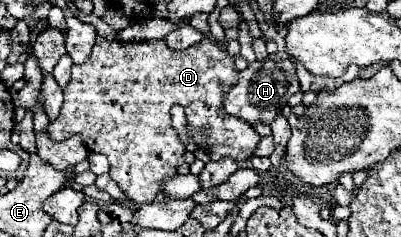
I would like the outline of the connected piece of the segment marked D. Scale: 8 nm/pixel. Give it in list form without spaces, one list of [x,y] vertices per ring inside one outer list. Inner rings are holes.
[[[97,36],[97,42],[93,44],[93,52],[87,62],[73,64],[73,76],[63,88],[65,102],[61,106],[59,118],[51,122],[47,130],[57,142],[69,138],[69,134],[79,134],[91,152],[101,152],[109,158],[109,176],[117,182],[117,186],[127,194],[129,200],[137,204],[153,202],[163,186],[163,180],[177,176],[177,168],[185,162],[185,146],[171,126],[169,112],[175,104],[181,104],[185,108],[187,124],[193,128],[193,138],[199,146],[209,146],[211,160],[231,156],[241,162],[253,154],[261,136],[253,130],[251,124],[223,112],[221,96],[231,84],[239,80],[237,74],[239,72],[233,66],[233,58],[227,54],[227,50],[221,50],[219,44],[211,39],[204,39],[189,46],[187,50],[173,50],[167,46],[165,38],[121,44],[119,40],[107,40],[103,36]],[[201,128],[207,128],[207,138],[201,136]]]

